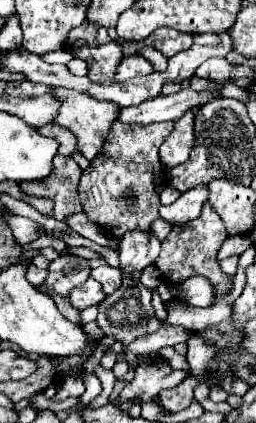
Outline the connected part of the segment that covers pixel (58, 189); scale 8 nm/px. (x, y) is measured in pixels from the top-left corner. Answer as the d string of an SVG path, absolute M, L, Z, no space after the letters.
M57 155L55 171L45 181L31 181L21 183L19 189L29 197L45 197L53 201L51 217L57 221L65 221L69 215L83 213L81 199L77 199L77 183L81 179L81 167L75 163L73 157Z

